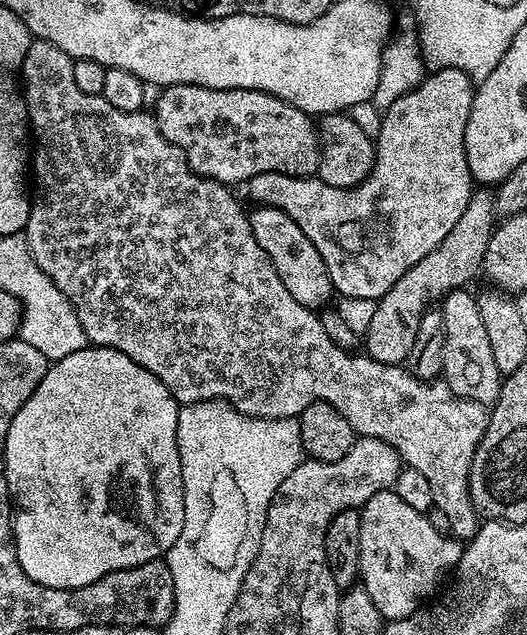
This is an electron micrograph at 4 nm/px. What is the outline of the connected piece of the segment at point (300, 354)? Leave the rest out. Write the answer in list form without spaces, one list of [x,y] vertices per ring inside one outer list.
[[[33,40],[29,44],[21,71],[21,97],[27,103],[29,134],[33,139],[34,186],[25,231],[27,247],[41,272],[45,272],[45,276],[49,276],[49,280],[53,280],[53,284],[57,284],[57,288],[61,288],[61,292],[73,304],[77,320],[81,320],[81,328],[90,345],[125,352],[129,360],[153,372],[153,376],[157,376],[157,380],[161,380],[161,384],[169,388],[169,392],[180,404],[222,400],[250,418],[295,418],[305,408],[309,408],[309,404],[327,402],[349,420],[356,435],[380,438],[399,453],[400,459],[410,469],[425,475],[425,480],[429,480],[429,492],[433,492],[433,506],[441,508],[448,516],[452,529],[450,537],[470,540],[479,531],[481,515],[469,496],[469,468],[475,450],[485,436],[488,407],[457,396],[442,380],[426,382],[413,376],[406,365],[390,366],[366,356],[358,358],[358,353],[345,351],[333,344],[333,340],[325,336],[325,328],[321,328],[319,314],[297,304],[297,300],[289,296],[285,284],[281,284],[277,268],[269,264],[265,248],[261,248],[261,244],[257,244],[256,238],[253,237],[253,228],[247,219],[248,211],[243,210],[242,204],[231,195],[234,193],[223,183],[203,178],[193,172],[181,148],[177,144],[169,144],[169,140],[161,136],[154,113],[143,110],[121,112],[121,108],[113,108],[113,104],[109,104],[109,100],[105,100],[102,94],[81,92],[81,88],[73,84],[73,60],[61,48],[46,40]]]

